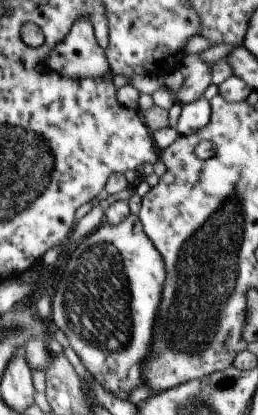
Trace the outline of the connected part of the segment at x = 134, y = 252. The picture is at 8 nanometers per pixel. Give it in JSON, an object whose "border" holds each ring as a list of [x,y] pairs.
{"border":[[[129,213],[116,225],[102,221],[82,238],[69,254],[69,268],[66,263],[51,298],[49,323],[65,334],[69,346],[90,376],[119,398],[127,399],[129,390],[144,386],[140,364],[148,358],[152,347],[151,324],[165,273],[161,255],[145,236],[138,215]]]}

